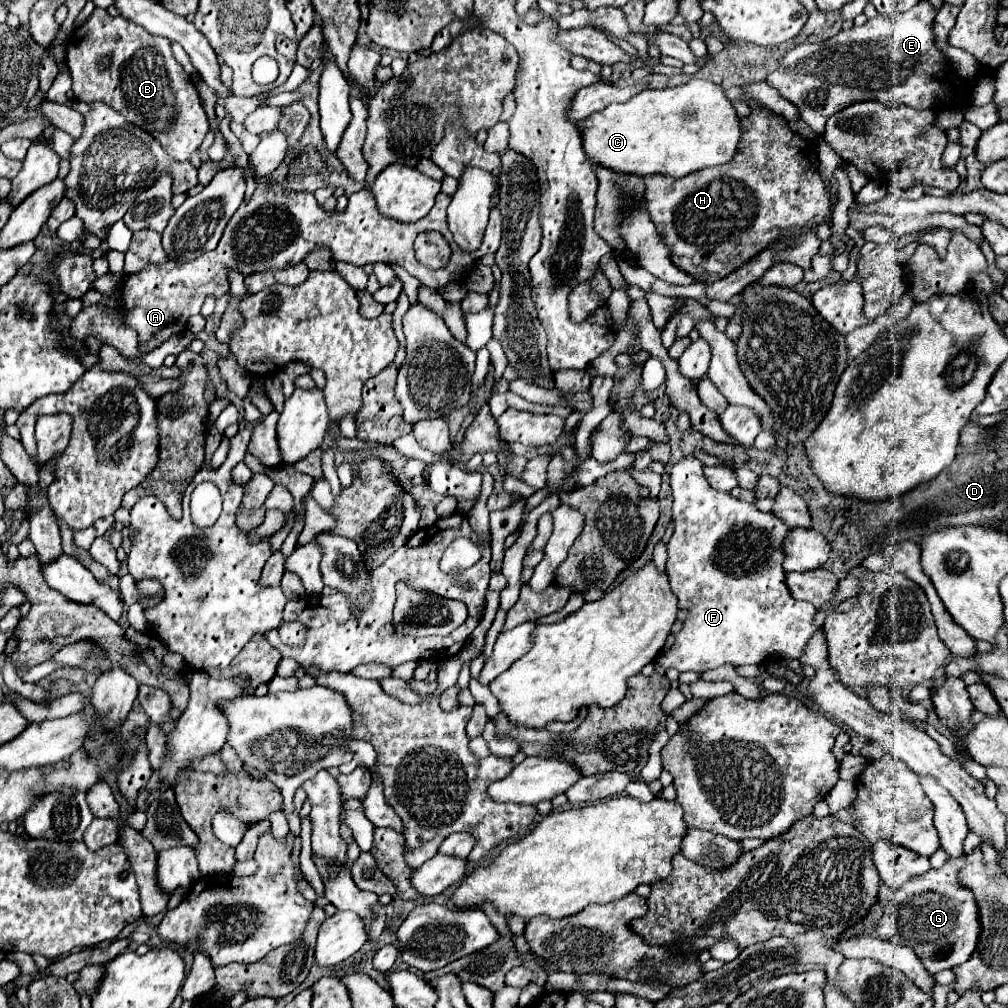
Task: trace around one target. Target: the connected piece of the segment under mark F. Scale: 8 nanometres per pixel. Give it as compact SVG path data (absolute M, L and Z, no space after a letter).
M683 458L671 468L673 490L673 536L667 544L667 574L671 588L679 598L679 608L687 608L691 616L675 638L667 638L663 650L655 658L655 666L675 668L679 672L705 672L723 664L767 664L773 660L797 660L803 656L809 638L817 632L815 612L809 602L795 600L785 584L783 544L791 528L773 512L761 512L753 502L743 502L729 492L709 488L703 464L697 458Z

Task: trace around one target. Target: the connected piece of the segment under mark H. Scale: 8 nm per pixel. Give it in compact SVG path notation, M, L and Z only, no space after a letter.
M753 106L751 108L751 116L749 118L743 118L741 120L743 124L743 138L739 142L739 152L735 154L735 158L723 166L713 166L713 168L703 168L703 170L697 170L685 178L679 178L679 180L673 180L669 176L663 176L663 174L653 174L653 176L647 176L647 190L645 190L645 204L647 204L647 212L651 216L651 220L655 222L657 230L661 232L663 240L669 244L671 248L671 260L673 264L677 264L681 270L685 270L687 274L693 274L697 276L701 282L715 282L715 280L721 280L725 278L727 274L731 274L733 270L737 270L741 264L745 264L749 258L753 258L755 254L759 254L763 248L767 248L773 240L779 240L779 238L791 238L795 236L797 232L801 230L807 230L807 228L817 228L817 224L821 220L829 220L831 216L831 210L833 210L833 202L831 198L827 196L825 192L825 182L821 180L819 176L819 158L817 158L817 152L815 152L815 146L805 140L803 136L799 136L797 132L793 132L787 122L783 120L783 116L779 114L773 114L771 110L763 108L763 106Z

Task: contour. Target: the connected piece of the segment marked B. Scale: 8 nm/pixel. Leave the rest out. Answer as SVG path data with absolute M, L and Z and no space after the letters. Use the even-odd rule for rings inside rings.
M95 8L93 14L89 16L89 20L87 20L81 28L75 28L75 30L71 32L71 36L69 36L69 42L67 42L67 68L69 68L69 74L73 76L73 98L75 98L75 100L79 100L79 102L103 100L105 104L111 104L111 108L117 110L117 112L121 112L131 124L137 124L139 128L145 128L145 130L165 148L165 152L169 152L169 156L173 156L175 160L181 160L181 162L189 160L189 156L201 146L205 134L209 132L207 114L205 114L205 110L203 110L203 104L201 104L199 92L197 92L197 88L195 88L195 82L193 82L191 76L183 70L183 66L175 60L173 50L171 50L171 42L165 40L165 38L159 38L159 36L151 36L149 32L145 32L145 28L141 28L141 26L137 26L137 24L133 24L133 22L125 20L125 18L121 18L121 16L115 16L115 18L113 18L113 16L109 16L103 8ZM105 56L109 56L109 66L103 70L99 64L101 64L101 60L103 60Z

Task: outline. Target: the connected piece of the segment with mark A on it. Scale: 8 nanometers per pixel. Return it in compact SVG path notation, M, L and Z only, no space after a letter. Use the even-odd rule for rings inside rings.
M257 188L251 202L243 202L241 208L233 214L229 220L221 242L213 252L205 252L205 256L199 256L197 260L189 260L183 264L173 264L173 260L161 264L161 266L147 266L141 272L127 276L121 284L123 302L125 302L125 322L127 326L135 328L139 332L139 344L143 352L151 352L161 342L165 342L173 334L181 334L187 328L187 320L191 314L197 314L205 296L219 298L229 290L227 274L223 270L237 268L241 274L259 272L265 268L285 268L291 264L297 264L303 260L307 252L311 252L315 246L327 246L333 252L333 260L343 260L355 266L363 266L367 262L385 262L385 264L397 264L405 268L411 276L415 276L423 286L431 290L439 290L445 284L451 284L451 274L457 266L471 266L479 258L483 258L487 252L497 252L501 236L503 236L503 224L499 208L491 208L491 218L481 242L481 248L477 252L463 252L457 244L449 228L447 228L447 206L451 198L443 192L437 194L435 206L431 212L413 222L413 224L401 224L399 220L389 220L389 216L381 216L371 190L361 190L357 194L351 194L349 206L345 212L325 214L313 194L309 192L285 192L281 188ZM437 230L445 236L449 242L453 254L445 268L431 270L425 266L419 266L419 262L413 258L413 238L419 232Z

